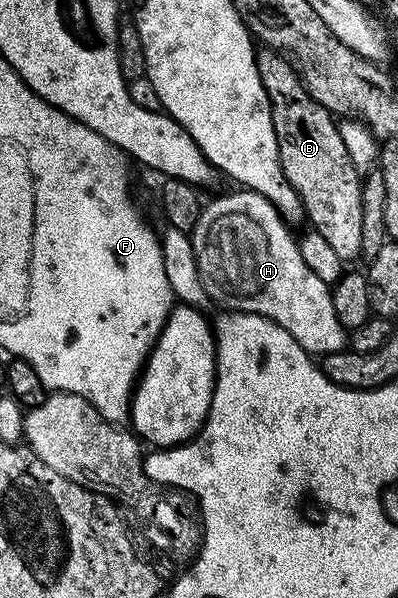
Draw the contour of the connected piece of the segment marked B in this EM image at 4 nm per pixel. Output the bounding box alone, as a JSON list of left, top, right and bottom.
[255,48,362,263]

